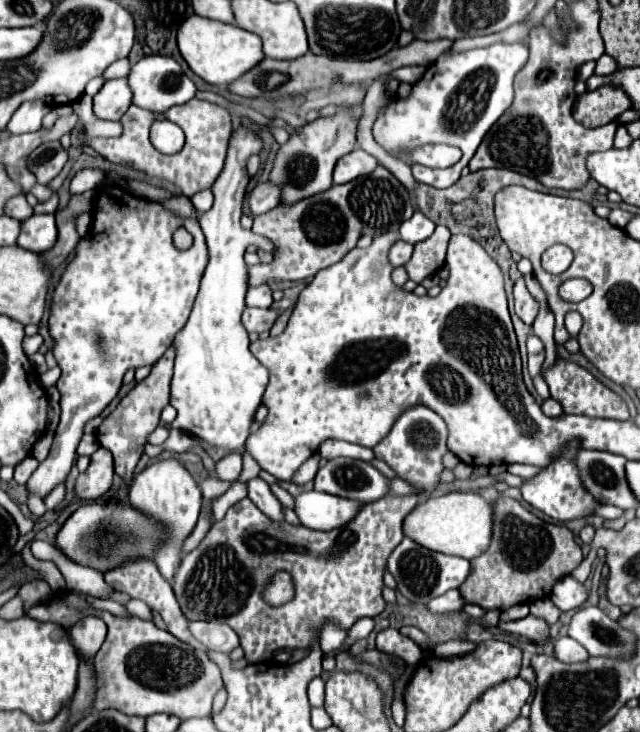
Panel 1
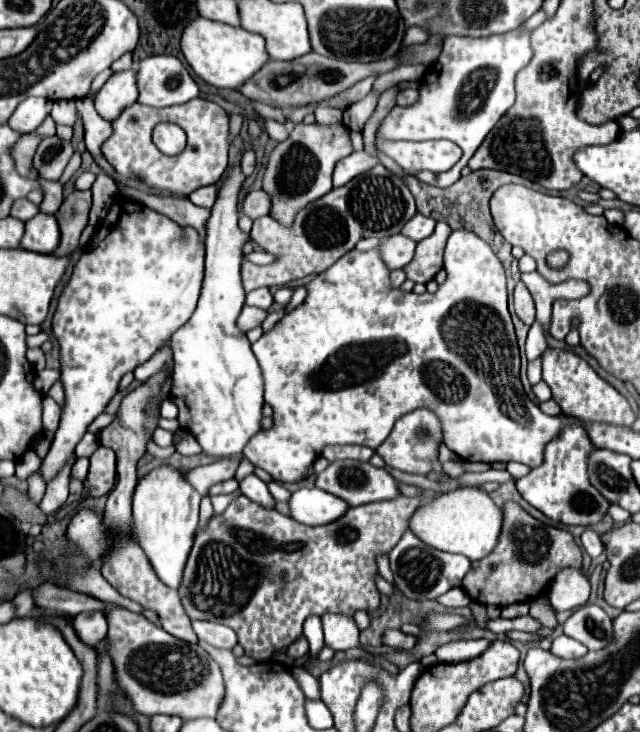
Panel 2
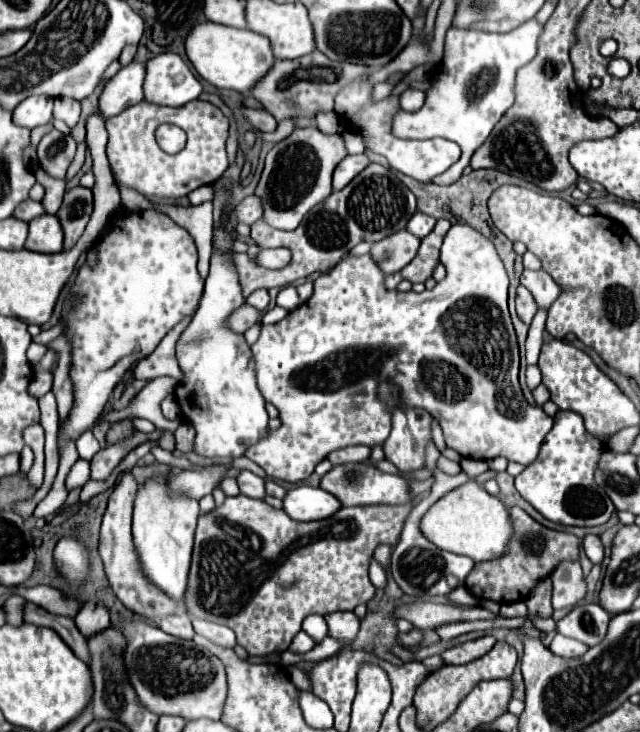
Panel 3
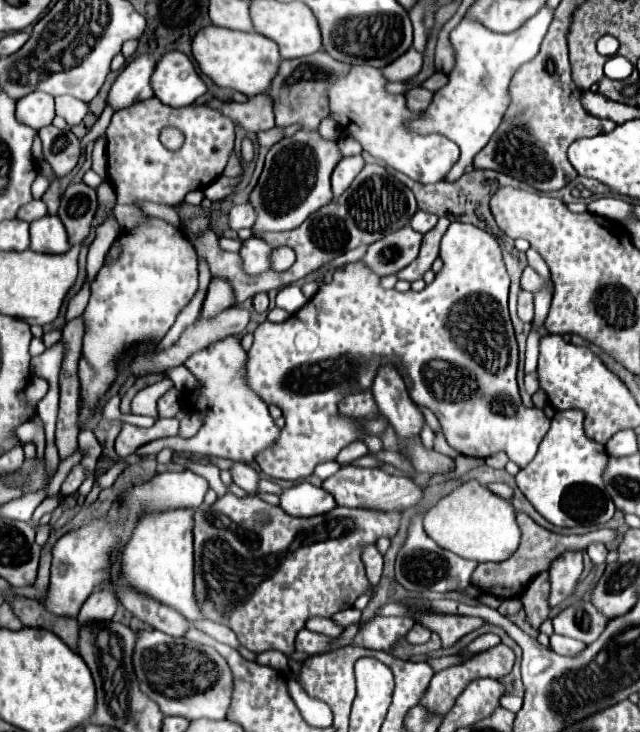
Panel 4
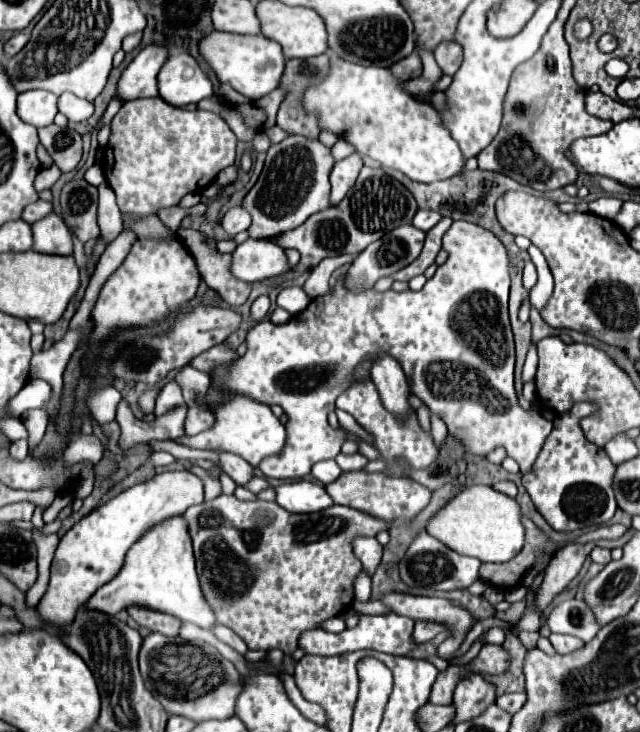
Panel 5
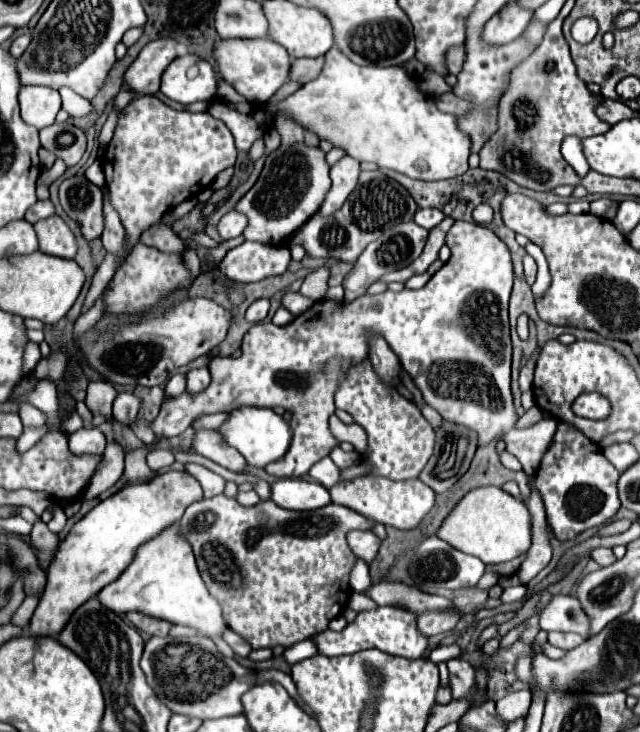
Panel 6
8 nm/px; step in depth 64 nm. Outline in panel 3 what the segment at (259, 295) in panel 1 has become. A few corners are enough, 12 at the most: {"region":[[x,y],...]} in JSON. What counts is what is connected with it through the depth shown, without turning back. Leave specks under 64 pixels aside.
{"region":[[268,290],[252,292],[246,302],[258,310],[266,310]]}

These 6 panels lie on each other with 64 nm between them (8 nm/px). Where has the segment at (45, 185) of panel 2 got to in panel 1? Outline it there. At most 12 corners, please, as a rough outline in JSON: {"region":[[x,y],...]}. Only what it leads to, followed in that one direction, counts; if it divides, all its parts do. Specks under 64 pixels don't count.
{"region":[[54,192],[48,202],[36,204],[36,214],[54,214],[58,196]]}

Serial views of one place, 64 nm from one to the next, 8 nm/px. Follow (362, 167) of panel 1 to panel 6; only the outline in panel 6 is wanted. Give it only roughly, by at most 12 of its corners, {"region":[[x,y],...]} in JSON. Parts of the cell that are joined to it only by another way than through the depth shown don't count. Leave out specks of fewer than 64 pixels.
{"region":[[344,156],[330,168],[332,188],[320,208],[330,216],[358,182],[360,162]]}

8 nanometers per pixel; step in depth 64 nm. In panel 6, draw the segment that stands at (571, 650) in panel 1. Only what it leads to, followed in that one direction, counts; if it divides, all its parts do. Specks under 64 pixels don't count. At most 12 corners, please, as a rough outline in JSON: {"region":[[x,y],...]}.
{"region":[[550,632],[548,642],[562,650],[572,650],[584,642],[578,634]]}

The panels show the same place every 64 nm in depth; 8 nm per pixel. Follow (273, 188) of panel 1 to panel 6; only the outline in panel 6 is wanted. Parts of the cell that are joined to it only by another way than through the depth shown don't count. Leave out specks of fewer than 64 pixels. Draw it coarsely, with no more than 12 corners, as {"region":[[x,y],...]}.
{"region":[[238,210],[220,218],[218,232],[222,238],[240,236],[248,218]]}

